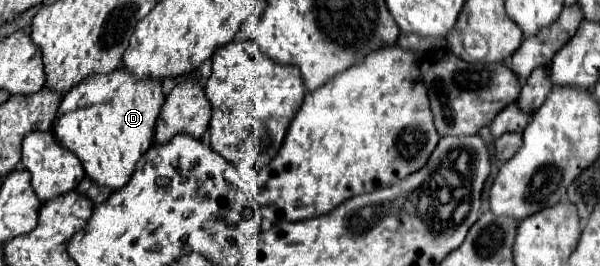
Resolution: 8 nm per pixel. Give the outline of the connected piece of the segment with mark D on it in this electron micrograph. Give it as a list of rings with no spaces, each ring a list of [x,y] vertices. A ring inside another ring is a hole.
[[[116,69],[108,75],[84,79],[74,91],[68,91],[62,97],[52,131],[64,149],[78,155],[90,181],[98,187],[116,191],[128,183],[142,153],[148,151],[162,103],[164,95],[160,79],[138,81],[132,75],[126,75],[124,69]]]

